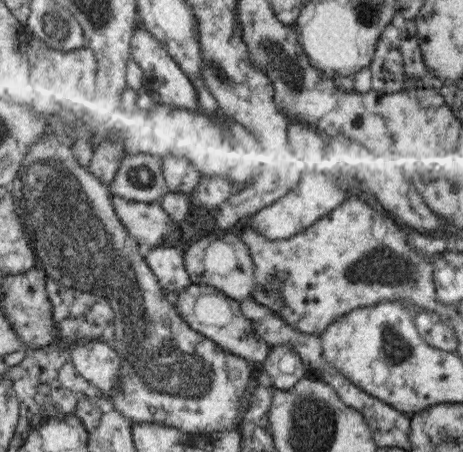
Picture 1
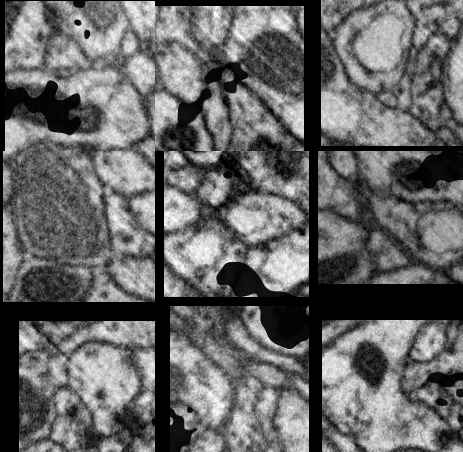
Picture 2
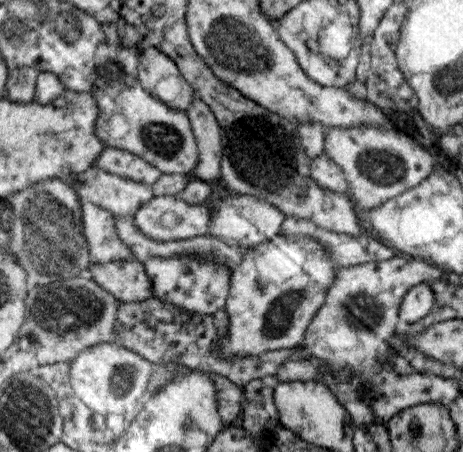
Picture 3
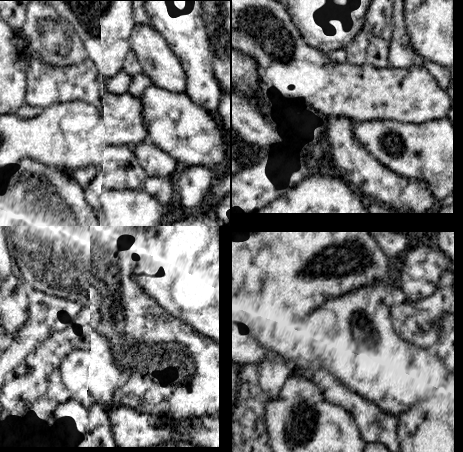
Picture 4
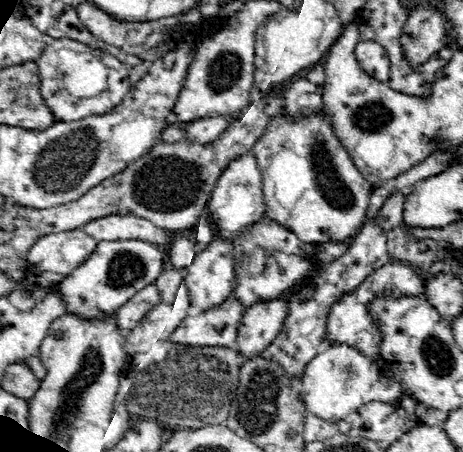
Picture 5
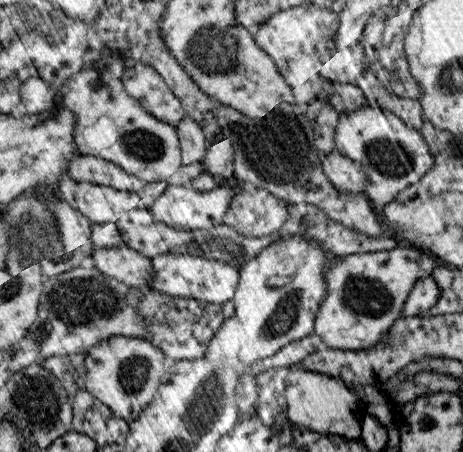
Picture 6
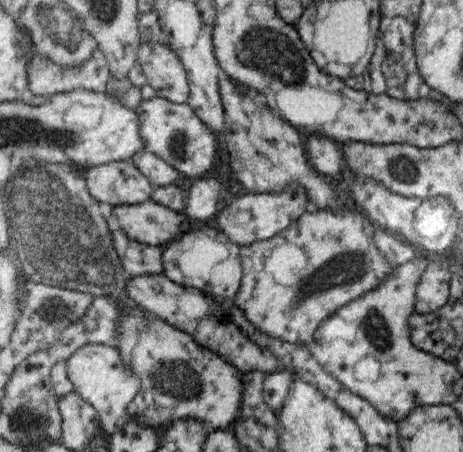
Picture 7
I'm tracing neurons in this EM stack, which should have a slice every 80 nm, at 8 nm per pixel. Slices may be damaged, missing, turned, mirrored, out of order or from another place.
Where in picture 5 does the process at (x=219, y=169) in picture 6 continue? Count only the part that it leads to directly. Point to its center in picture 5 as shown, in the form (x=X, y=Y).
(x=118, y=227)

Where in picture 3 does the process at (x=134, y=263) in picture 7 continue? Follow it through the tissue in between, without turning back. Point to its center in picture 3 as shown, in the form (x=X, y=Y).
(x=99, y=232)

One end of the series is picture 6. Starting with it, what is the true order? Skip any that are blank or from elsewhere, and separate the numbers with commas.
6, 3, 5, 2, 7, 4, 1

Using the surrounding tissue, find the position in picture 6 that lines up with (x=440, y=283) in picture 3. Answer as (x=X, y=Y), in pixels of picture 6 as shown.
(x=453, y=275)

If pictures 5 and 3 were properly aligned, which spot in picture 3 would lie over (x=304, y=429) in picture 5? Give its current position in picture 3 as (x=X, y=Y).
(x=52, y=362)

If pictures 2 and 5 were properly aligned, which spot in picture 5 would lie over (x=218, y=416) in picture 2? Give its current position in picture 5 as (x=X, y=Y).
(x=414, y=281)

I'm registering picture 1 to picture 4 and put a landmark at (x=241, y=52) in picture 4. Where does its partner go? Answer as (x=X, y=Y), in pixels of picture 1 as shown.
(x=248, y=78)

